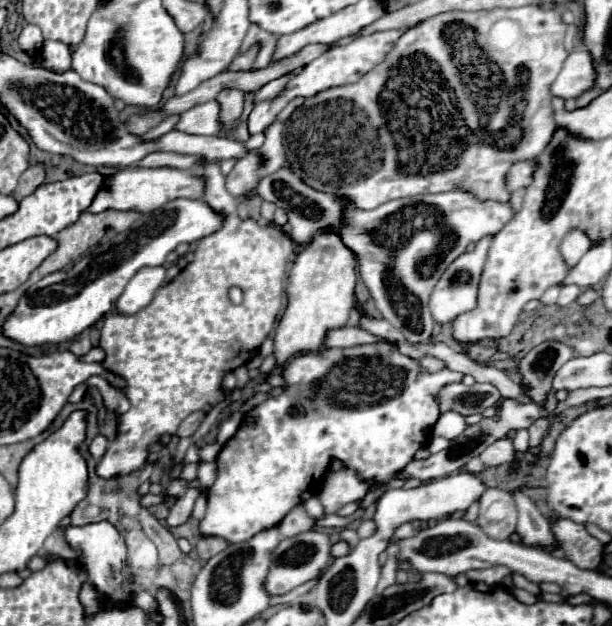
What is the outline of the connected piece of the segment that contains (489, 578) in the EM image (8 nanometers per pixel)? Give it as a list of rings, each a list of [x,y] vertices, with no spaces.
[[[497,566],[497,568],[485,568],[485,570],[469,570],[467,578],[469,582],[485,582],[489,586],[497,586],[505,580],[507,574],[511,574],[511,570],[507,570],[505,566]]]

